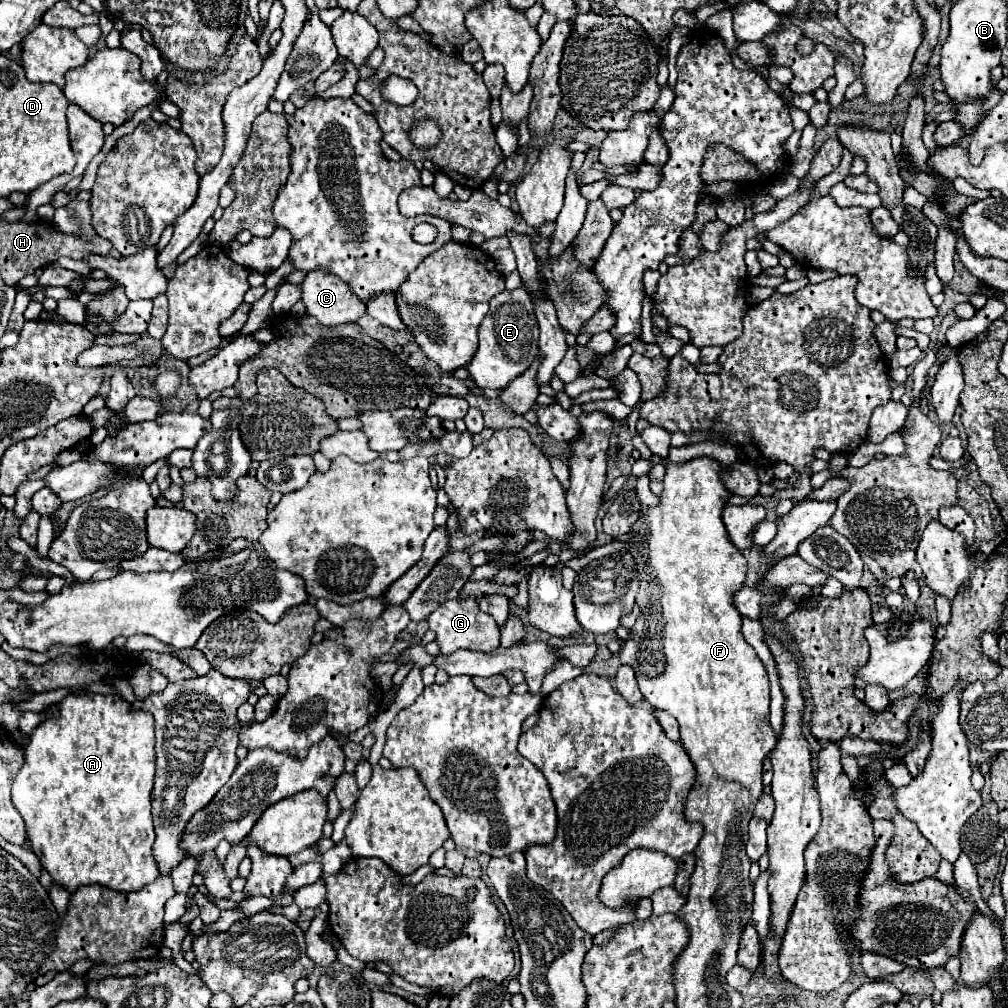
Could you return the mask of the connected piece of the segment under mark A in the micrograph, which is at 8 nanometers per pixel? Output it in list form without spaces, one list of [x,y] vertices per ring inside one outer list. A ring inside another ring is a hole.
[[[86,694],[86,696],[66,696],[60,704],[60,716],[44,720],[30,736],[30,744],[24,750],[24,766],[14,778],[12,784],[12,802],[20,816],[24,818],[28,842],[32,852],[40,858],[42,868],[52,876],[54,884],[60,884],[70,894],[76,892],[82,884],[102,884],[114,892],[134,892],[144,888],[158,878],[158,868],[154,868],[154,858],[150,856],[154,844],[154,828],[152,828],[152,806],[150,792],[154,784],[154,718],[148,712],[134,712],[126,700],[112,694]]]

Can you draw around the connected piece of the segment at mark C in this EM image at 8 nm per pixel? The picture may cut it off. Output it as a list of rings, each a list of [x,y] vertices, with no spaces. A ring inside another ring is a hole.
[[[312,270],[302,282],[302,300],[308,314],[324,326],[356,322],[366,312],[366,304],[348,284],[342,284],[338,276],[322,270]]]

